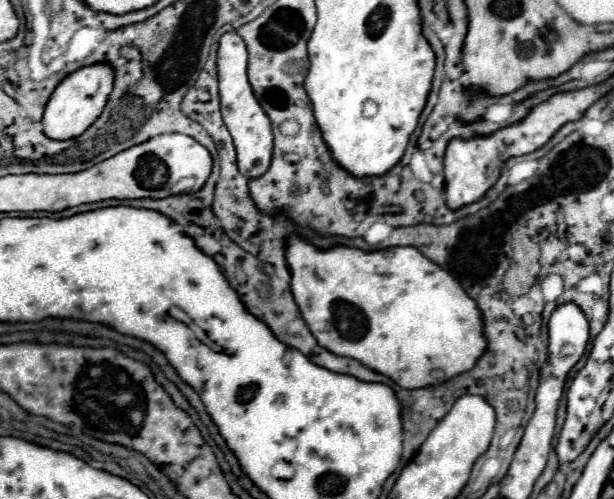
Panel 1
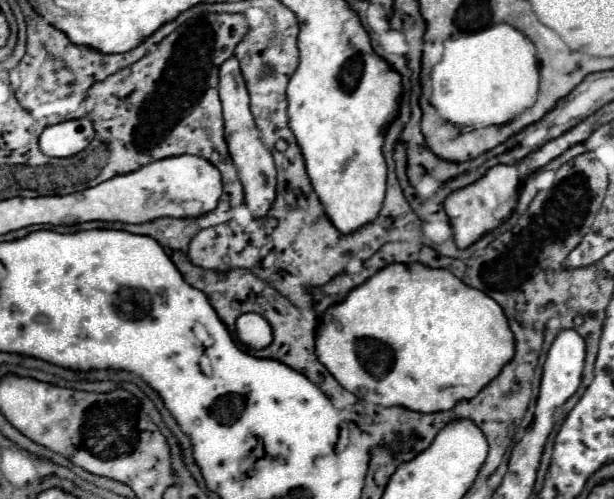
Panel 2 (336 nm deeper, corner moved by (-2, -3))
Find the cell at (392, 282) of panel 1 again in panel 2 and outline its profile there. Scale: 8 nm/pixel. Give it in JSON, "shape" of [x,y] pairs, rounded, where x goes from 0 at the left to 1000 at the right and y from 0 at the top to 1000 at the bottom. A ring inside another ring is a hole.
{"shape":[[[638,527],[635,535],[625,535],[622,543],[616,543],[616,551],[603,555],[593,571],[570,583],[564,603],[557,603],[557,607],[537,615],[537,623],[531,623],[531,631],[524,635],[524,647],[518,655],[518,671],[515,671],[515,711],[518,711],[521,727],[544,752],[544,760],[554,772],[564,784],[577,788],[590,804],[622,812],[622,816],[651,812],[651,816],[684,824],[684,828],[713,828],[713,824],[733,824],[746,804],[772,800],[785,784],[785,776],[792,776],[805,756],[811,756],[818,735],[824,727],[831,727],[837,715],[837,671],[827,655],[827,639],[824,639],[818,615],[801,595],[795,595],[788,583],[756,571],[746,555],[739,555],[726,539],[700,539],[687,527],[668,527],[668,531]]]}

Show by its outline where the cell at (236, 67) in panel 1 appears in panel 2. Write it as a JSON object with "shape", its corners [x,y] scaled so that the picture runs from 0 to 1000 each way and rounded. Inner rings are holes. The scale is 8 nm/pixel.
{"shape":[[[375,114],[371,122],[362,126],[355,182],[358,182],[362,222],[365,222],[365,279],[371,287],[375,315],[388,339],[391,367],[397,375],[397,407],[407,419],[414,439],[427,439],[427,435],[433,435],[433,427],[440,423],[440,415],[450,399],[450,335],[446,335],[446,319],[443,319],[440,303],[423,283],[420,259],[414,251],[414,234],[410,234],[407,210],[404,210],[401,166],[394,158],[384,114]]]}

